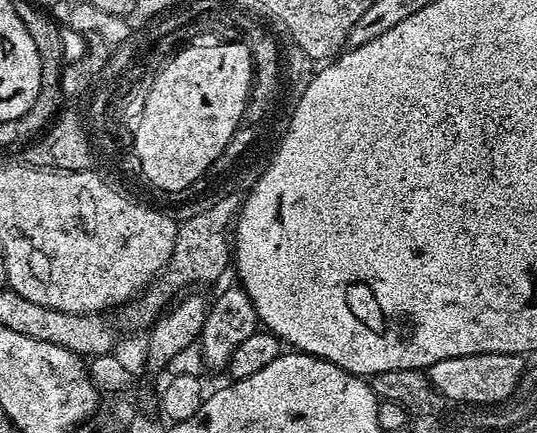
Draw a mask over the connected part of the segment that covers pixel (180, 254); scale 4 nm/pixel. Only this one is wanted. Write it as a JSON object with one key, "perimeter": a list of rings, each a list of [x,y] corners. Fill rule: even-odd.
{"perimeter":[[[233,192],[223,195],[218,202],[213,203],[189,218],[178,223],[175,230],[175,242],[170,261],[152,284],[144,289],[126,309],[127,316],[135,328],[150,329],[163,314],[166,306],[185,287],[197,284],[209,284],[215,281],[227,268],[233,258],[231,243],[231,225],[242,204],[242,197]]]}

